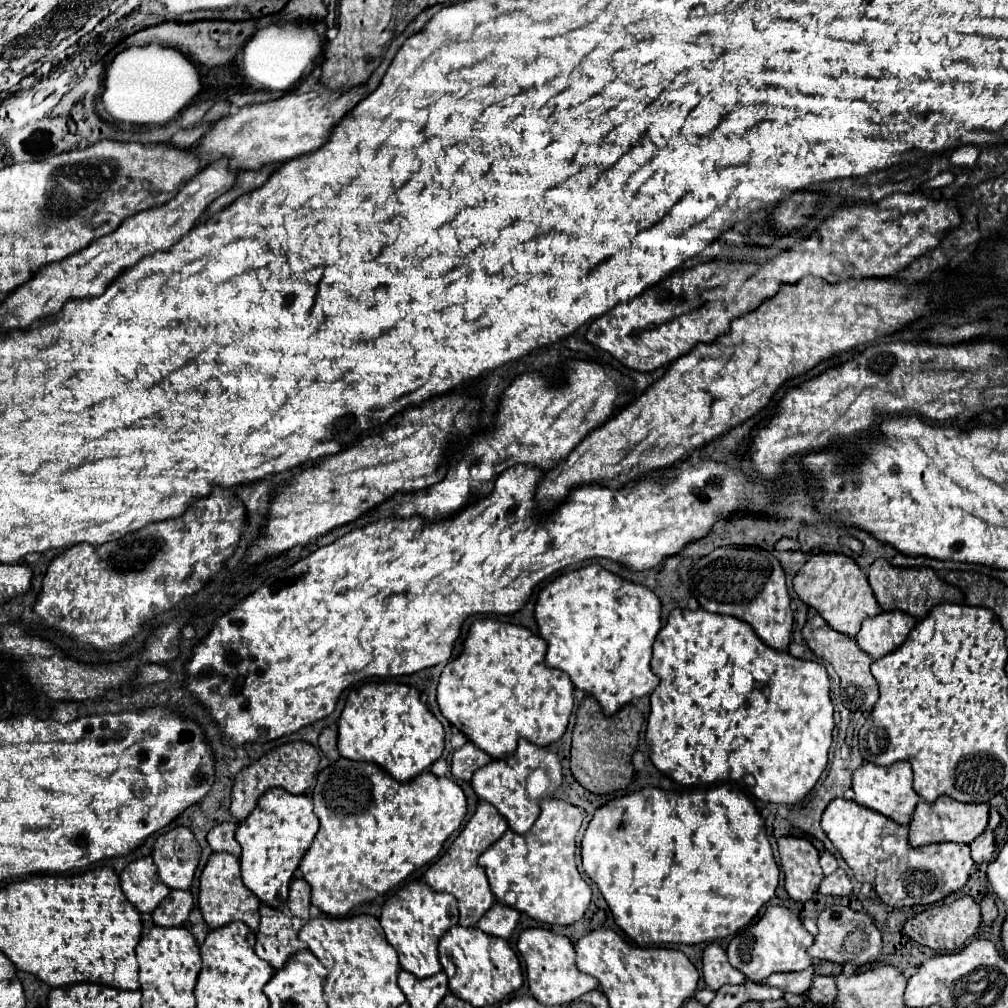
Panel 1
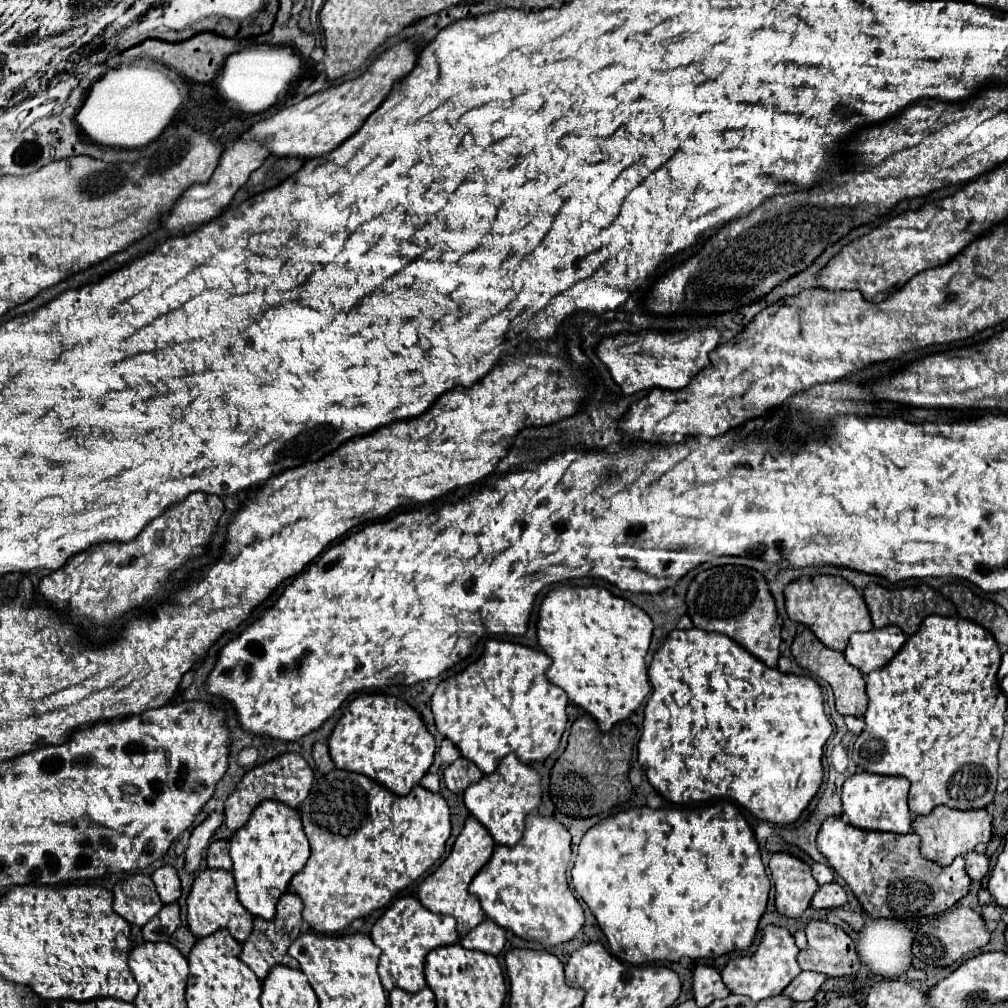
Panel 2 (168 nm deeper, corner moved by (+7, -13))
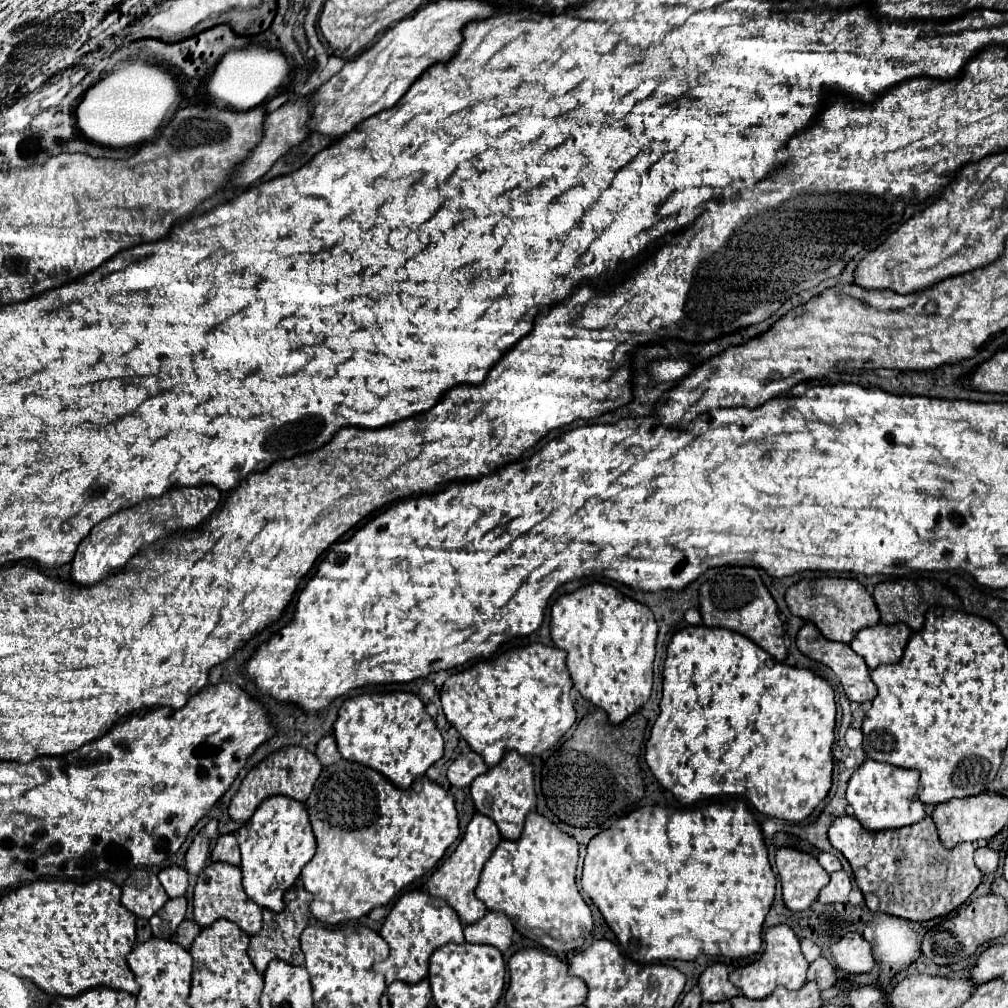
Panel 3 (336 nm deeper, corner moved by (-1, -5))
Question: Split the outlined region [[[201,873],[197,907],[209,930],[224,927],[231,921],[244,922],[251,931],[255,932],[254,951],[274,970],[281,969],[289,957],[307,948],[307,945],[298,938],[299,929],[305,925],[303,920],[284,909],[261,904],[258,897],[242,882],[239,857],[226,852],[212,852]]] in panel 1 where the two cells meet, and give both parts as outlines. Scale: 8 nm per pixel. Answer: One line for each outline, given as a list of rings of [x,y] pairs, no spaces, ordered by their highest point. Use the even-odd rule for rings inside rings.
[[[212,852],[201,873],[197,907],[201,911],[205,923],[208,924],[209,930],[224,927],[231,921],[242,921],[251,931],[258,930],[261,901],[242,882],[239,857],[226,852]]]
[[[260,904],[259,916],[254,951],[274,970],[281,969],[289,957],[307,948],[298,938],[299,929],[305,925],[300,917],[266,904]]]

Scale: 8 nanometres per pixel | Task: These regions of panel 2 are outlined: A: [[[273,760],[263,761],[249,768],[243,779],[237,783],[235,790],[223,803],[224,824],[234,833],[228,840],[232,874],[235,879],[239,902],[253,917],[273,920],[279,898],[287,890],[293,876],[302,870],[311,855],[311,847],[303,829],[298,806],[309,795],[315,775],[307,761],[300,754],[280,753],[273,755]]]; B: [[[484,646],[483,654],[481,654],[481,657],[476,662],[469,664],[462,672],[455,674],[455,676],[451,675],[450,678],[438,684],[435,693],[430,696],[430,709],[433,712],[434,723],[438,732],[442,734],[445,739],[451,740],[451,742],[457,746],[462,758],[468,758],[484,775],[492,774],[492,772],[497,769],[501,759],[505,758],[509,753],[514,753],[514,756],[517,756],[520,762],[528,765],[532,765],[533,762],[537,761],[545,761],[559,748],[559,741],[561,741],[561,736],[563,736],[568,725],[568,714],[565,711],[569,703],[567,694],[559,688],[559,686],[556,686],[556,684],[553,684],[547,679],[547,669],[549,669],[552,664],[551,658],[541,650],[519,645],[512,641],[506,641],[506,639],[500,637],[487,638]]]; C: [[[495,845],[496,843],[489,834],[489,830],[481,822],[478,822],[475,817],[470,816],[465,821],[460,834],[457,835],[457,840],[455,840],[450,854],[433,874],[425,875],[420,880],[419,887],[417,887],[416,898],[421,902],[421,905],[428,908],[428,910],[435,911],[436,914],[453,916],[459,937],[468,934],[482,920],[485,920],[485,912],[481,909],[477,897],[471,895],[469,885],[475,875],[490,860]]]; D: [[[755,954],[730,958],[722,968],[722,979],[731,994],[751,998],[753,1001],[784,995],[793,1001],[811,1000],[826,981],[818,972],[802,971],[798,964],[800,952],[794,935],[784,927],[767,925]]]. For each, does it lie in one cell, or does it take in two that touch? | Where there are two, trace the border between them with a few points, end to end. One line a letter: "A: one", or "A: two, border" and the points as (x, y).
A: two, border (297, 809), (276, 799), (264, 799), (250, 813), (245, 823), (233, 832)
B: one
C: one
D: two, border (802, 971), (781, 992), (782, 994)

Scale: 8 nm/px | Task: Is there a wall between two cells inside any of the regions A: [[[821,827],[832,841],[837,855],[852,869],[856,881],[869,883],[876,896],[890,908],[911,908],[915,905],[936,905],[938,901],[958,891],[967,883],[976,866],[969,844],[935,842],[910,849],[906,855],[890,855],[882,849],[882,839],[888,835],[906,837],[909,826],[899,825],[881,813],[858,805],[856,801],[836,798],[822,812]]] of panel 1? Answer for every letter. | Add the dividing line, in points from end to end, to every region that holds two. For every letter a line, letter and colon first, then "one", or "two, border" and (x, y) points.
A: one

